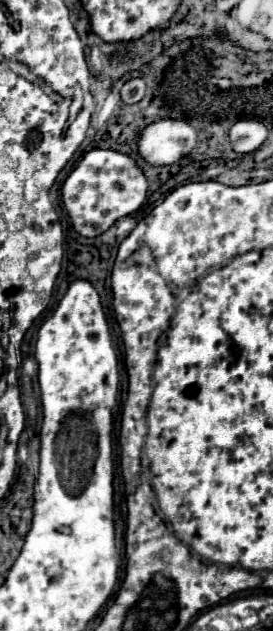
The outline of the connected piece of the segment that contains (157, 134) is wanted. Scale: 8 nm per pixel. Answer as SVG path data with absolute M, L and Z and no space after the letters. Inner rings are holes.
M160 119L146 125L138 137L138 155L150 165L172 165L196 147L196 129L182 119ZM152 145L152 153L150 153Z

